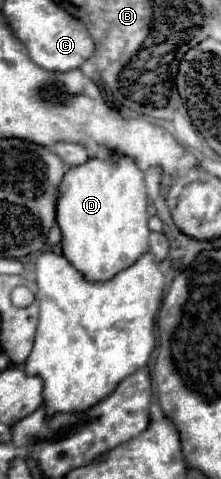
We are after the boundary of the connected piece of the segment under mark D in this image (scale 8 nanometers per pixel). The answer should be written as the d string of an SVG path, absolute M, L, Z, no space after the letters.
M91 158L83 166L71 168L61 186L57 198L57 224L61 228L61 250L75 270L89 282L111 280L121 270L129 268L149 250L149 228L147 228L147 190L143 184L143 172L133 166L131 158Z

